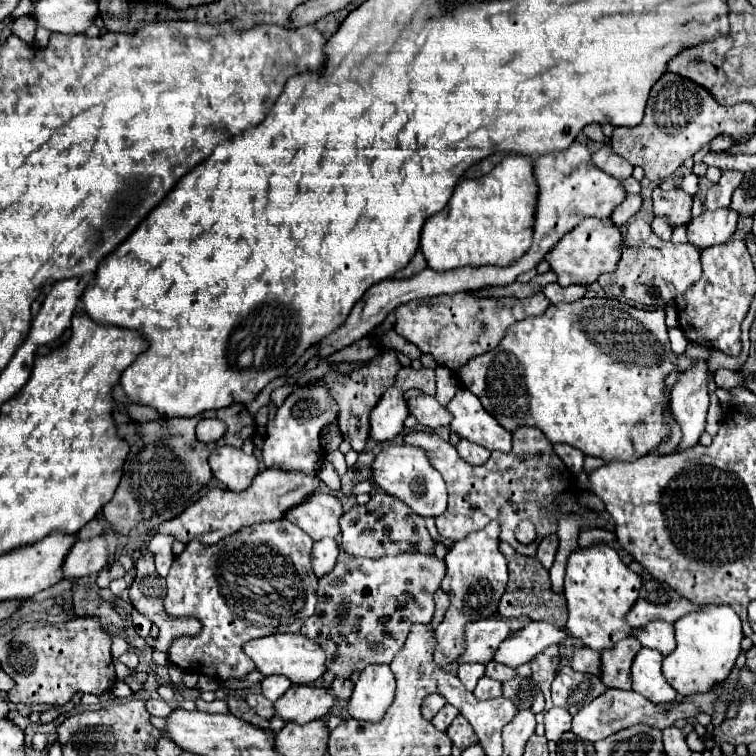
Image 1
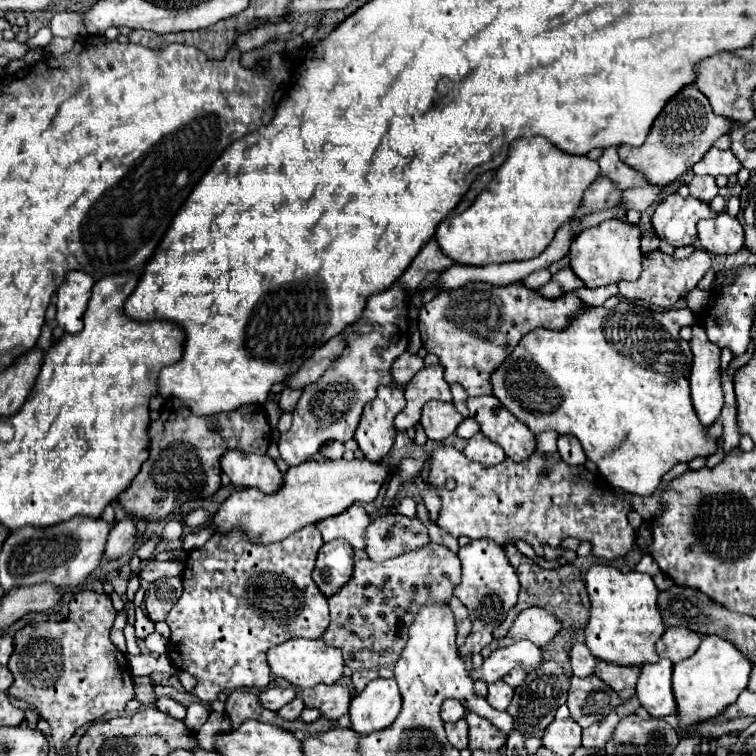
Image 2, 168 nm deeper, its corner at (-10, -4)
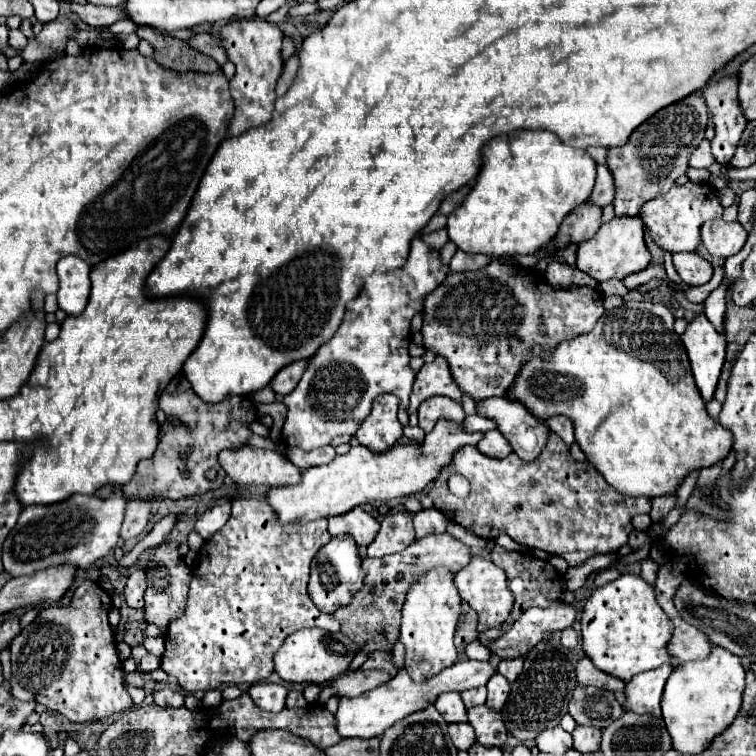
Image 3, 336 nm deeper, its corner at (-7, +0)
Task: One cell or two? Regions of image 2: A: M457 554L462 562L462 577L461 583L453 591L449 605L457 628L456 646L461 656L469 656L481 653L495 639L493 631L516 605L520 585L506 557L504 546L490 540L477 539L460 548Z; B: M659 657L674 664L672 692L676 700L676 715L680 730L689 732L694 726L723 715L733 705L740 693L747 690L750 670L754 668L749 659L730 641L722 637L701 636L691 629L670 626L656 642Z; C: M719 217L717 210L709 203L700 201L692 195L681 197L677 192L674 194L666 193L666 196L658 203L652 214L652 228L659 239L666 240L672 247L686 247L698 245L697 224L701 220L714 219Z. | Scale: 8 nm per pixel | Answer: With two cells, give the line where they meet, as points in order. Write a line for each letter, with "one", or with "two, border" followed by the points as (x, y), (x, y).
A: two, border (453, 596), (465, 607), (471, 620), (471, 631), (465, 638), (461, 648)
B: two, border (701, 636), (701, 641), (695, 651), (687, 658), (679, 660), (674, 664)
C: one

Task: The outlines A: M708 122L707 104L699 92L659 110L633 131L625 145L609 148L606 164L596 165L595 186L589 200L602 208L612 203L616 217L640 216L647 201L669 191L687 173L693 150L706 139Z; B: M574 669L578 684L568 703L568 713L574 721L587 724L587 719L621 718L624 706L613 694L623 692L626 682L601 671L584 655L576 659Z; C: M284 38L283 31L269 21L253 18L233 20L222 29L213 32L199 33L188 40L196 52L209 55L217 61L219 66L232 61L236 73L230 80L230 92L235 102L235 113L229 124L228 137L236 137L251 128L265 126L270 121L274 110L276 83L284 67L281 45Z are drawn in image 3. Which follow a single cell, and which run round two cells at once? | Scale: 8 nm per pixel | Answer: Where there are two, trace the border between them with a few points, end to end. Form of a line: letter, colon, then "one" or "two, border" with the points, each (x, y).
A: two, border (606, 164), (613, 177), (615, 189), (612, 202)
B: two, border (578, 684), (592, 684), (595, 687), (614, 691)
C: two, border (212, 32), (220, 39), (228, 59)

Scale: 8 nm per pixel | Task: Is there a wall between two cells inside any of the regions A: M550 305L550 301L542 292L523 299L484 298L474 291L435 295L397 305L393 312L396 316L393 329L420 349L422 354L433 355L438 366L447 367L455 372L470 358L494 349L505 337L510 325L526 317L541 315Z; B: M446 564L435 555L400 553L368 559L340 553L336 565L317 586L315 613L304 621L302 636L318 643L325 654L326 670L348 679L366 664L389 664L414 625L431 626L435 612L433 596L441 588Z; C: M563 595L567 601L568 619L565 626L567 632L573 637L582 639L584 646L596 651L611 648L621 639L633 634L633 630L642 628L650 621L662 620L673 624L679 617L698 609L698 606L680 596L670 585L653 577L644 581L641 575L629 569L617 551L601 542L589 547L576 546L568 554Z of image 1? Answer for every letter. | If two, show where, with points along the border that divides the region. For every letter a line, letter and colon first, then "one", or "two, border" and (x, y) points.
A: one
B: one
C: two, border (644, 581), (638, 591), (637, 598), (623, 616), (632, 630)

